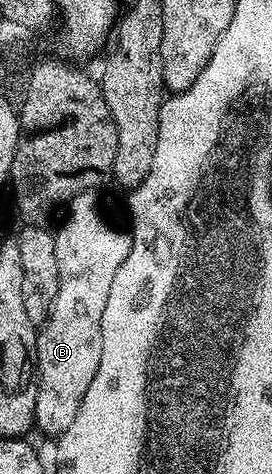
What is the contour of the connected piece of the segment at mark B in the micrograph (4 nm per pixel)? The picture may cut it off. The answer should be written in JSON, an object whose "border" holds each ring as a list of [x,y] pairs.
{"border":[[[84,190],[79,192],[79,196],[75,196],[68,202],[67,210],[70,214],[66,216],[65,223],[61,227],[56,227],[53,239],[55,240],[55,264],[59,266],[59,286],[55,292],[55,298],[49,309],[48,316],[45,321],[40,323],[39,329],[35,334],[35,373],[37,376],[37,395],[35,396],[35,412],[33,413],[33,421],[36,429],[41,429],[45,434],[53,434],[59,436],[71,424],[71,420],[75,416],[75,412],[79,412],[79,404],[83,400],[83,396],[87,392],[87,388],[91,384],[91,380],[95,380],[95,372],[99,368],[99,360],[103,356],[103,340],[101,339],[101,320],[103,318],[103,308],[107,306],[107,295],[111,292],[111,280],[115,280],[115,272],[119,272],[119,264],[123,264],[123,260],[127,260],[127,252],[129,251],[128,233],[120,234],[115,227],[109,226],[109,222],[105,219],[105,214],[101,211],[101,198],[97,190]]]}

